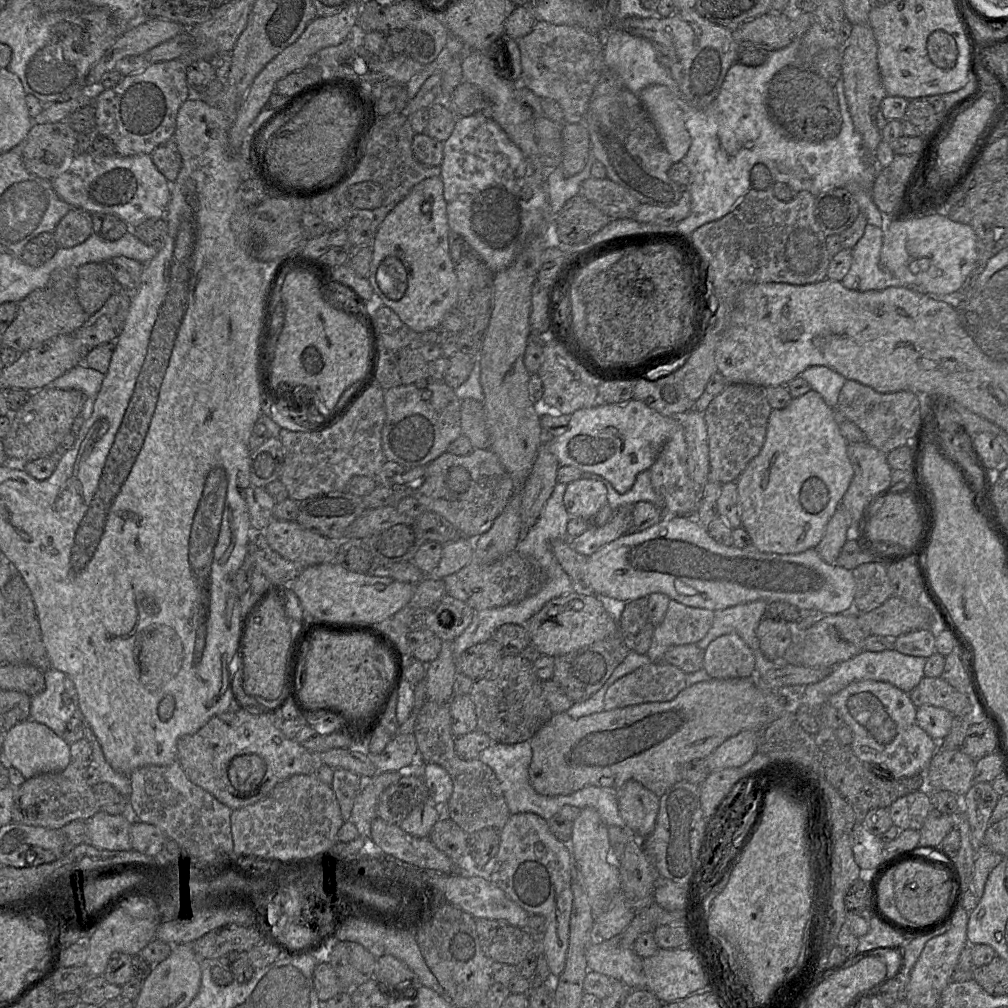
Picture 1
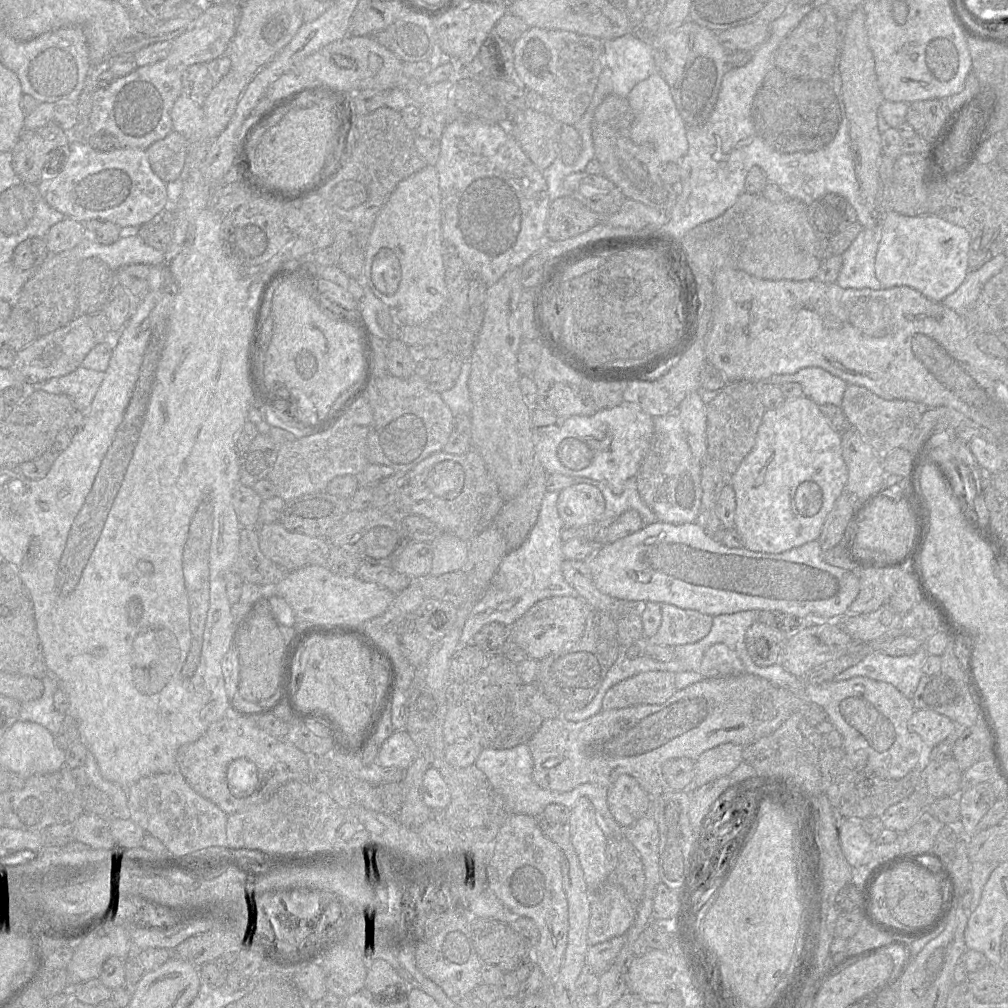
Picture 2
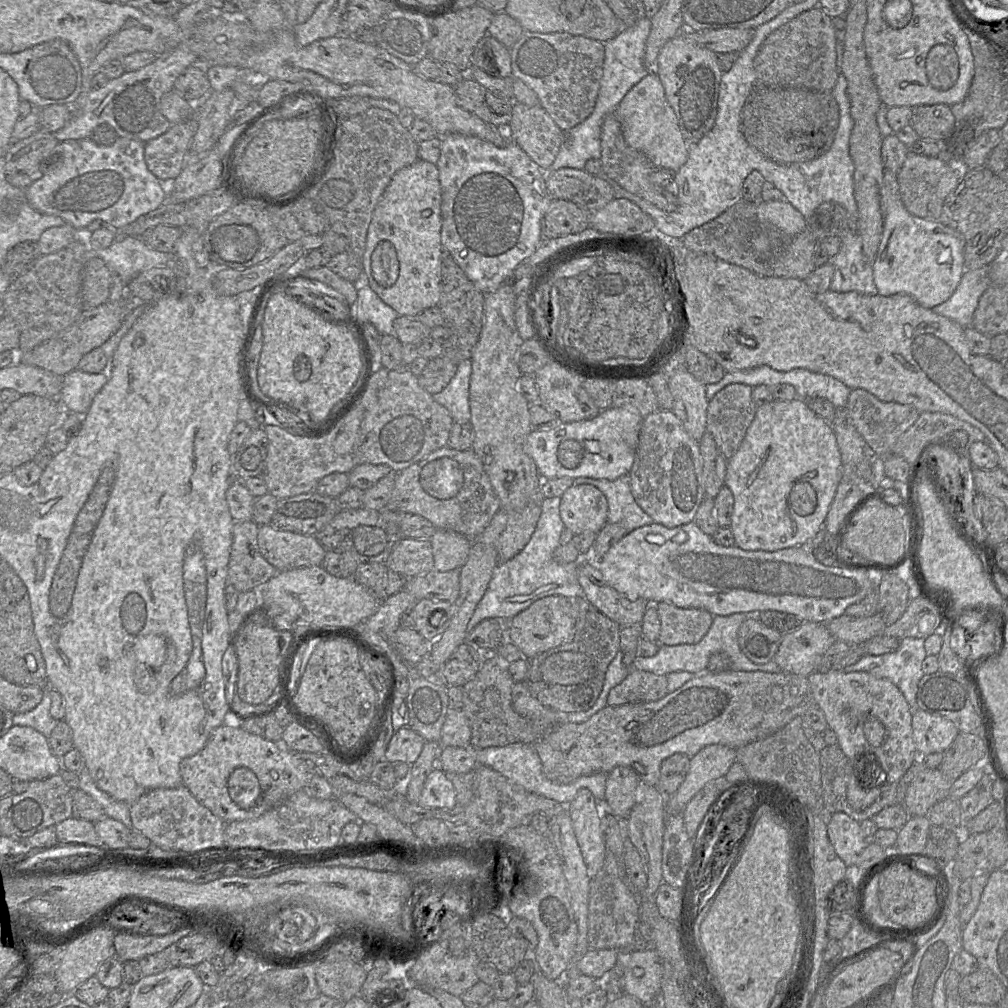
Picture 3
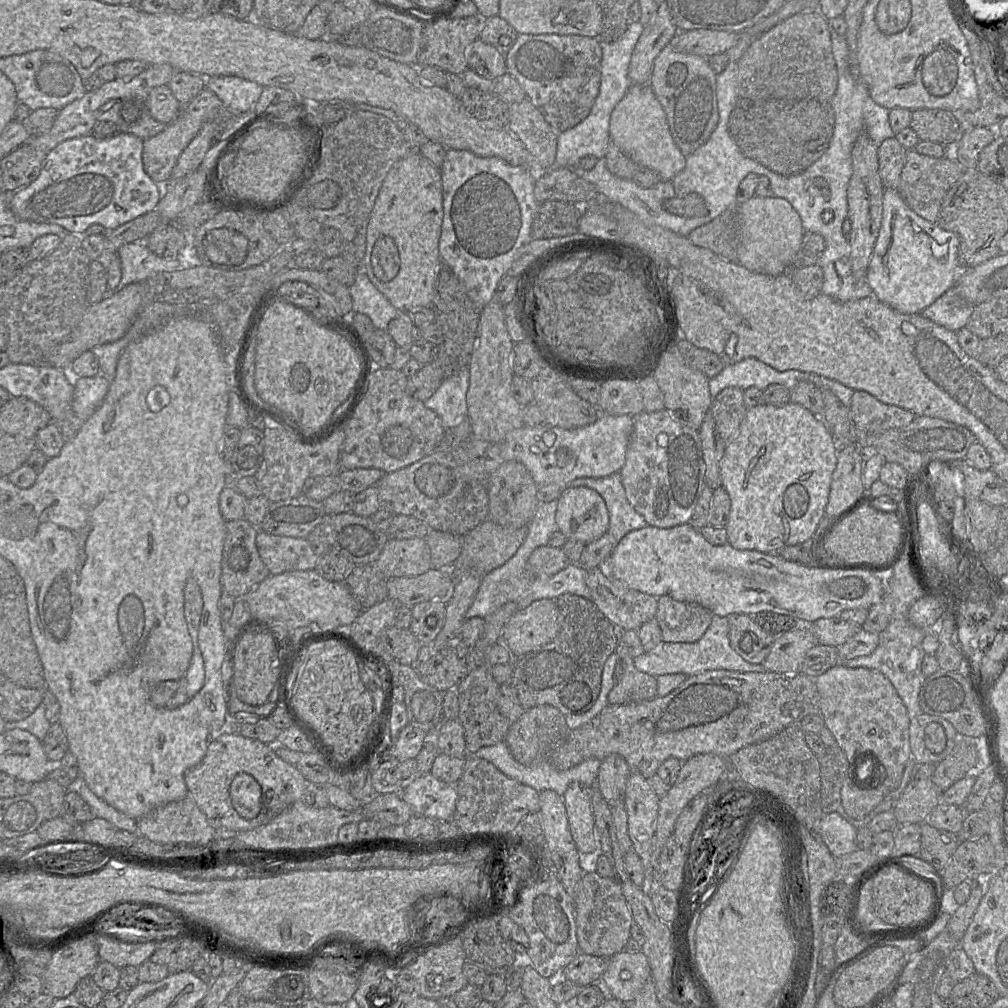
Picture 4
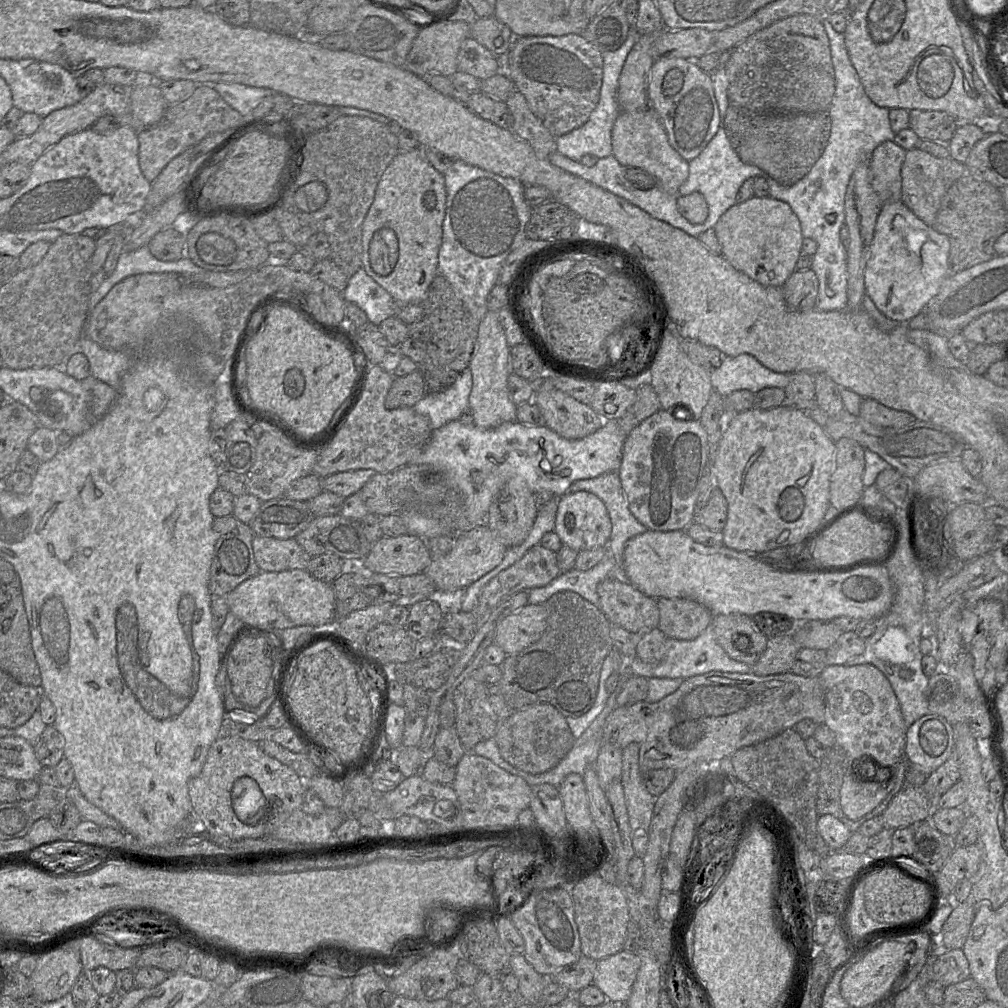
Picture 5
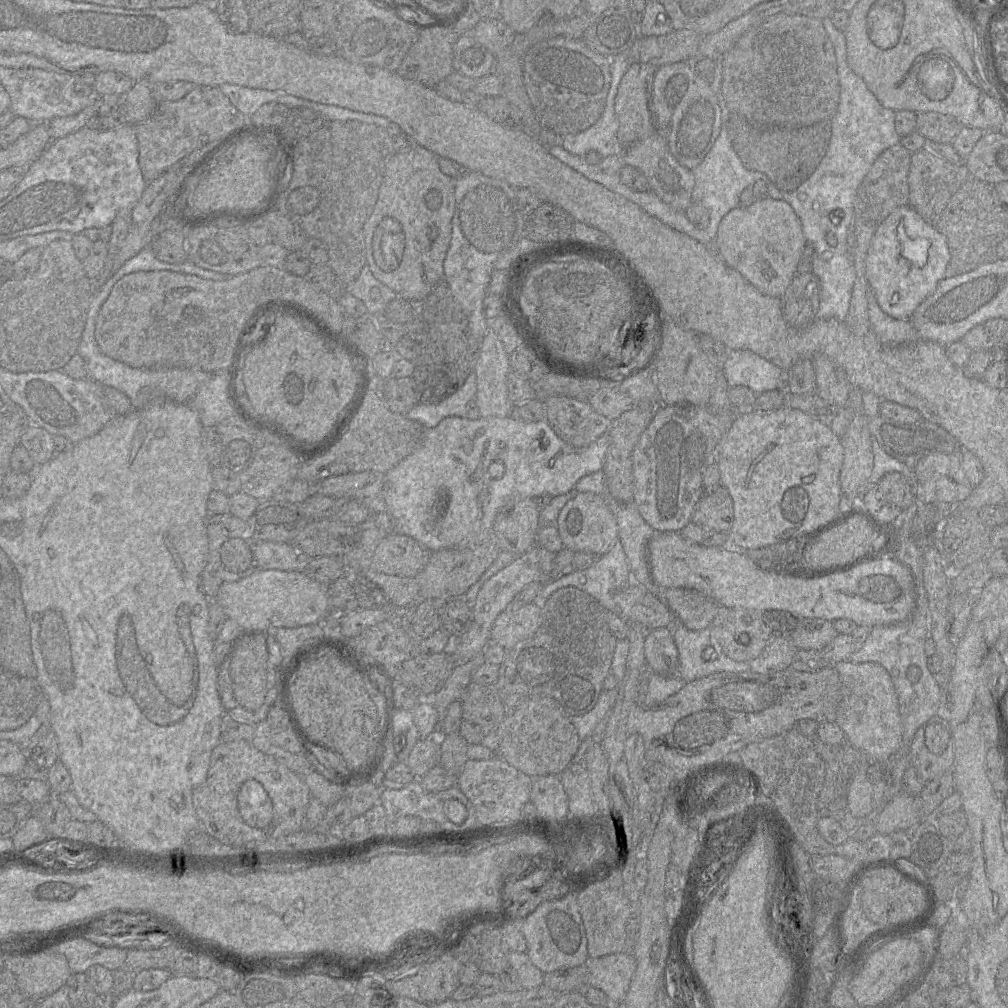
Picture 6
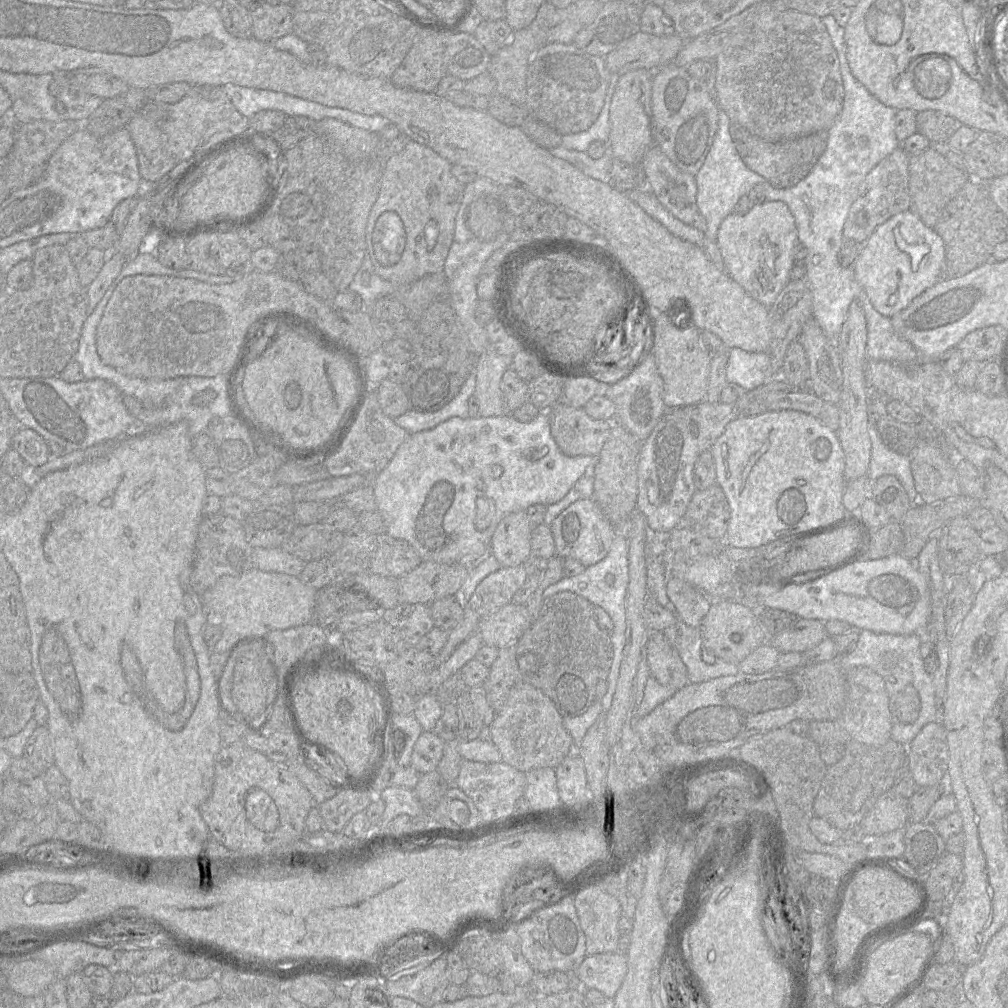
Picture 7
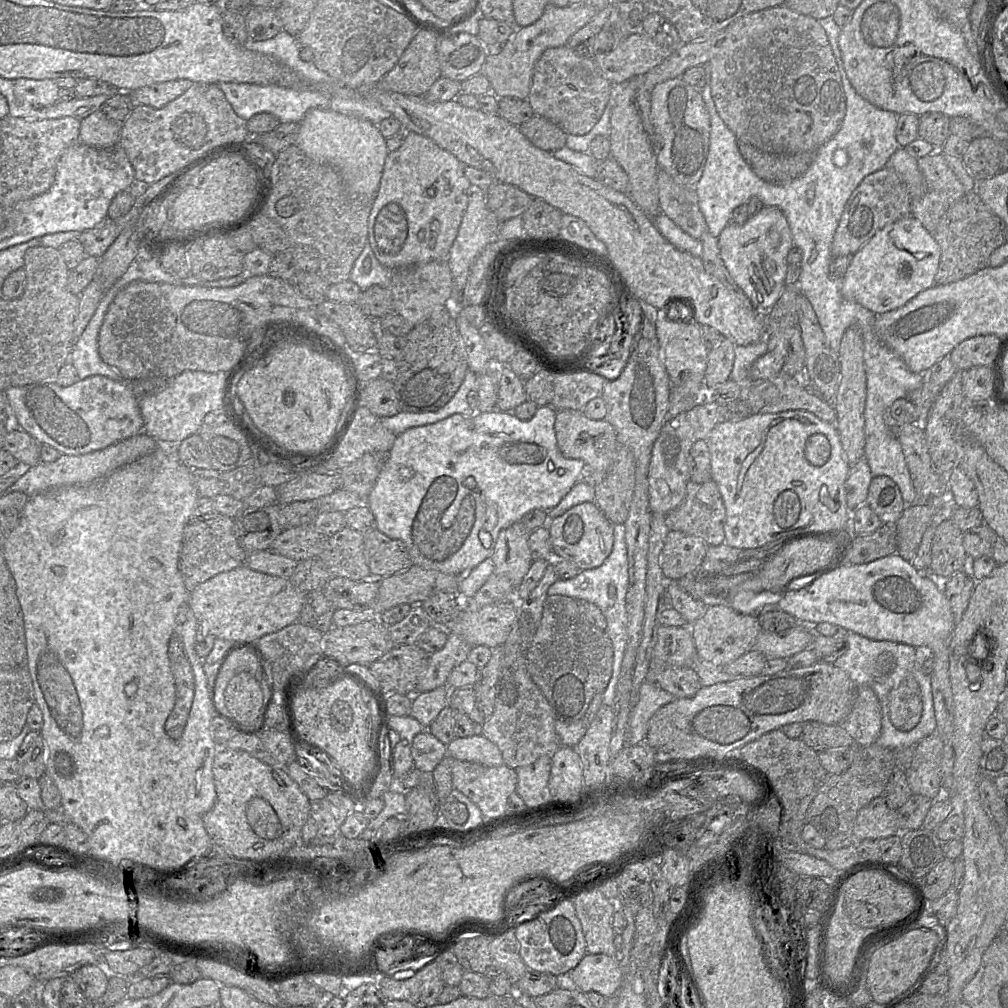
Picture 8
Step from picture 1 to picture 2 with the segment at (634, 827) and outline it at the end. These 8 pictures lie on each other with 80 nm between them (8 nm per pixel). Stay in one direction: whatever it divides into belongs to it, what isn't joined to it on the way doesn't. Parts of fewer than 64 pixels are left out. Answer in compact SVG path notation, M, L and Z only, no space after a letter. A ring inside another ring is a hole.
M622 774L608 788L607 802L613 818L629 828L652 810L652 797L635 778Z

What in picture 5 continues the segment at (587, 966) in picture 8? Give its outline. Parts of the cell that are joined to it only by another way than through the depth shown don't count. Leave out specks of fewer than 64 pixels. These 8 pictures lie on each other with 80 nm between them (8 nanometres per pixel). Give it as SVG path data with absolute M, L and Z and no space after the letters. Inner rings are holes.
M625 950L597 961L593 984L596 985L606 996L608 1001L623 1003L630 997L632 987L641 966L641 959L637 953Z

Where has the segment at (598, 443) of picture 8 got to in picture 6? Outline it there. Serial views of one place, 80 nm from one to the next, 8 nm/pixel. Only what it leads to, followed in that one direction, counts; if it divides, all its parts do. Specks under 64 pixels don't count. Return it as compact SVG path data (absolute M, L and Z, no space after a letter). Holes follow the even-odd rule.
M553 396L544 403L545 419L556 435L573 448L583 448L609 431L612 421L598 414L586 399Z

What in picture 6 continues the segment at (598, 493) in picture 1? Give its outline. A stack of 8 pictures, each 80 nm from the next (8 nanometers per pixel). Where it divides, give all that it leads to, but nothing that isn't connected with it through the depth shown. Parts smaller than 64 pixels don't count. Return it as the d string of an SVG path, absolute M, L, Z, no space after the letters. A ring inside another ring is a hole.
M590 492L577 493L570 499L561 509L555 527L564 548L574 553L587 552L595 557L601 557L618 541L615 516L601 496Z

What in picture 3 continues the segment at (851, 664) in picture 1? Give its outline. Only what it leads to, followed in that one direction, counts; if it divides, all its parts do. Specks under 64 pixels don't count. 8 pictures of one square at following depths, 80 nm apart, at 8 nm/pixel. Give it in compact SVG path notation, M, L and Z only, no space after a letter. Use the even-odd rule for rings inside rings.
M904 638L898 648L882 655L864 655L855 664L843 669L846 673L867 672L895 684L906 698L911 714L919 707L916 702L918 685L923 677L922 662L927 654L921 638Z

